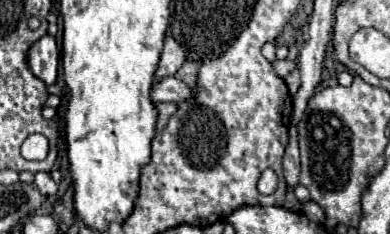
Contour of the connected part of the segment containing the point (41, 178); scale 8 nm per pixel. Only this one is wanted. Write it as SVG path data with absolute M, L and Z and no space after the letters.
M37 172L35 174L35 184L43 194L57 194L57 190L59 190L59 184L51 178L49 172Z

